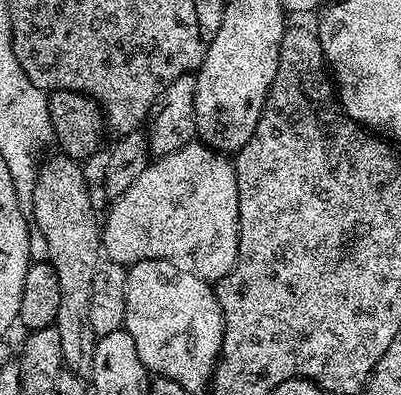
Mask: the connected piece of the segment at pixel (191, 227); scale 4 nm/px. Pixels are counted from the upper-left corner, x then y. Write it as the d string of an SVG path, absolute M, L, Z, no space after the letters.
M201 141L184 145L184 149L176 149L176 153L157 156L146 166L144 173L140 173L140 177L136 177L136 181L132 181L132 185L128 185L126 192L117 196L111 203L114 204L111 205L107 215L105 212L102 223L102 250L109 262L129 265L145 259L163 259L196 277L207 281L217 281L224 278L225 275L229 275L238 261L238 186L236 185L234 165L225 154L213 151L211 147L207 147Z

